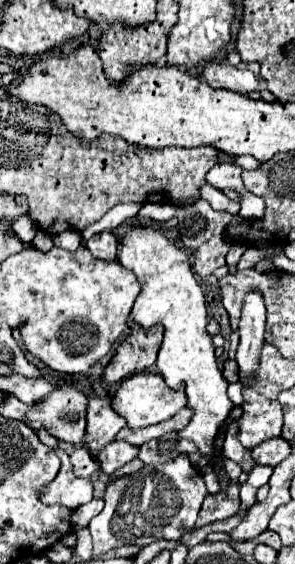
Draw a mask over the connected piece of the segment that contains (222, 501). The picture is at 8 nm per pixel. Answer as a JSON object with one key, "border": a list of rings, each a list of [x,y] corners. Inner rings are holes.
{"border":[[[226,460],[226,472],[230,474],[228,478],[232,480],[230,482],[230,488],[218,492],[216,496],[212,496],[212,500],[206,500],[200,508],[200,514],[198,514],[198,520],[196,520],[195,529],[202,528],[210,522],[216,522],[216,520],[224,520],[224,518],[230,518],[238,512],[238,506],[240,506],[240,500],[238,500],[238,490],[240,490],[240,482],[238,482],[238,476],[242,474],[240,466],[232,460]]]}

